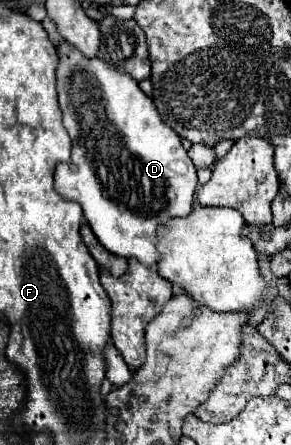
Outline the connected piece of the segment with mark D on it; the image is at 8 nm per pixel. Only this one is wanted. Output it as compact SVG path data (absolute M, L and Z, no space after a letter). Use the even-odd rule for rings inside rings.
M69 43L57 47L57 91L63 111L63 125L71 135L73 153L71 165L59 163L55 169L55 191L69 201L83 207L83 213L99 239L99 243L117 257L135 257L145 267L159 263L157 229L167 225L173 217L187 217L193 211L193 195L197 189L197 171L187 151L181 145L181 137L167 127L153 101L139 89L137 81L117 69L109 67L103 59L87 59Z

